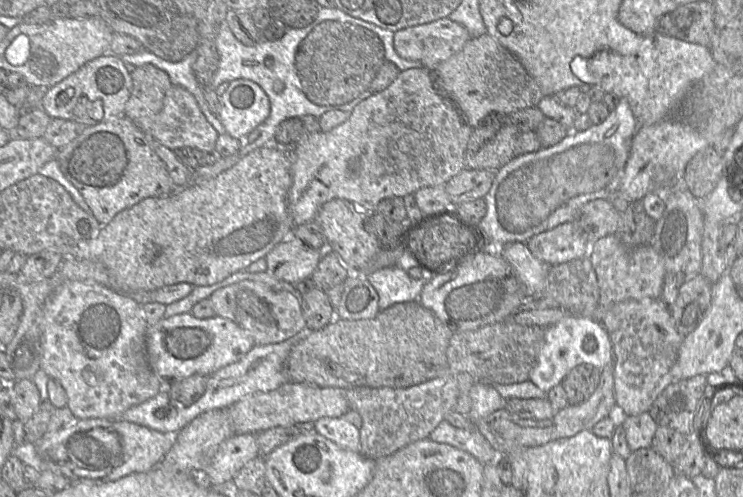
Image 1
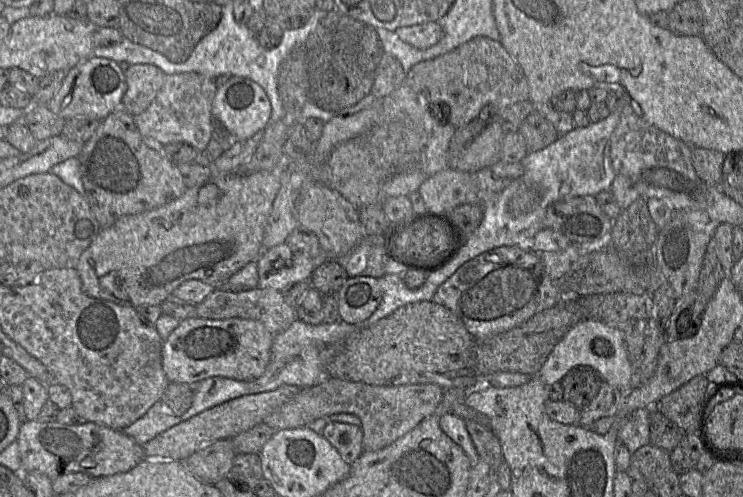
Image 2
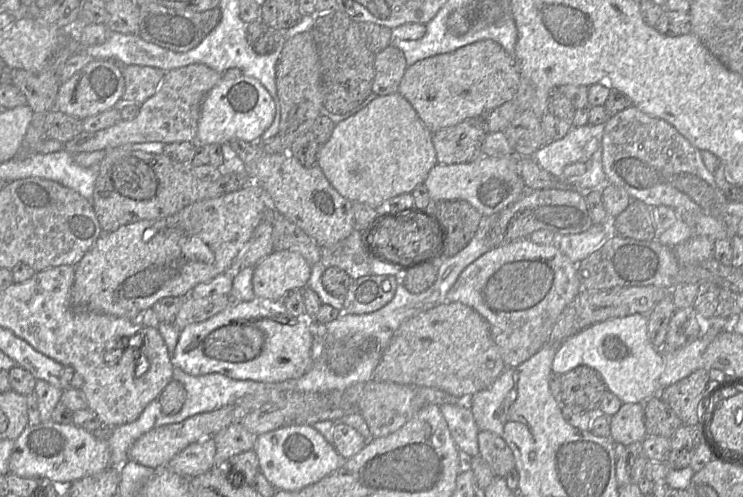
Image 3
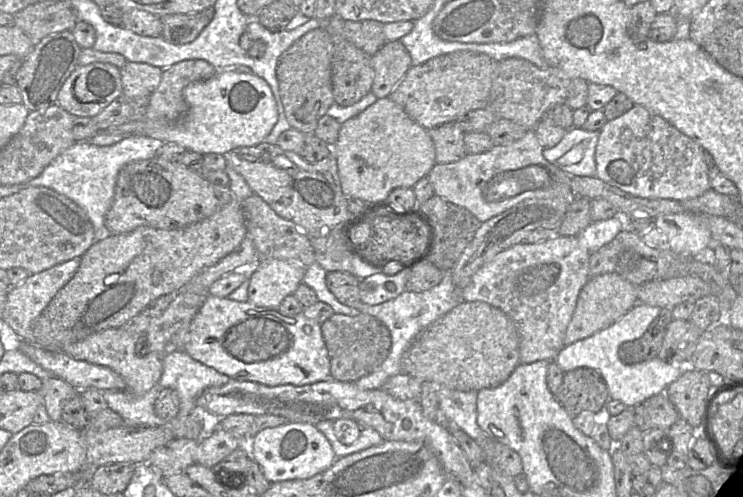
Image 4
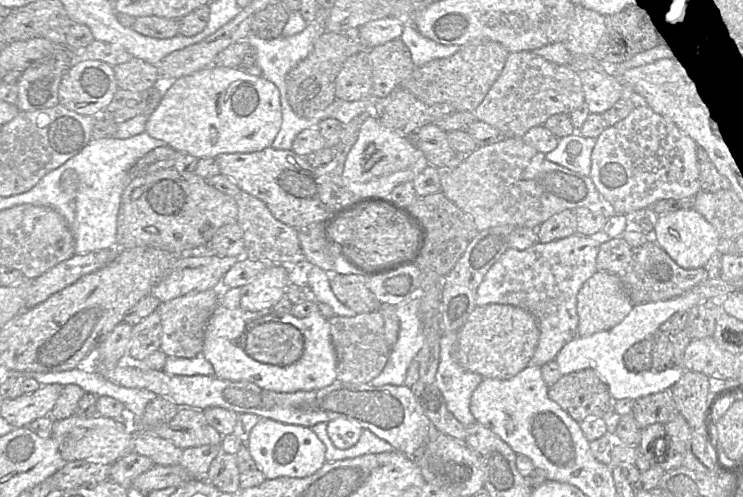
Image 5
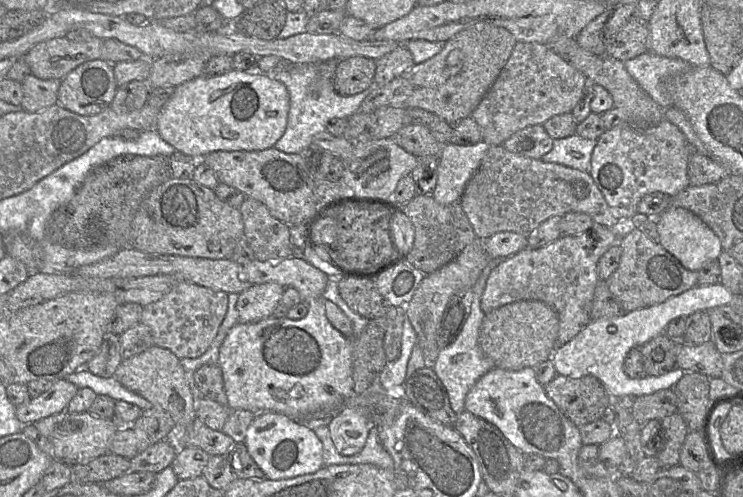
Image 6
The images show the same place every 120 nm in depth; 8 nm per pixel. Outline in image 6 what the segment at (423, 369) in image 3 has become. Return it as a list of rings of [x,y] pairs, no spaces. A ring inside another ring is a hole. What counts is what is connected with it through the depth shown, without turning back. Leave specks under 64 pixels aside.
[[[516,301],[485,314],[478,336],[478,344],[494,367],[518,371],[535,368],[550,359],[557,348],[559,319],[554,309],[541,301]]]

